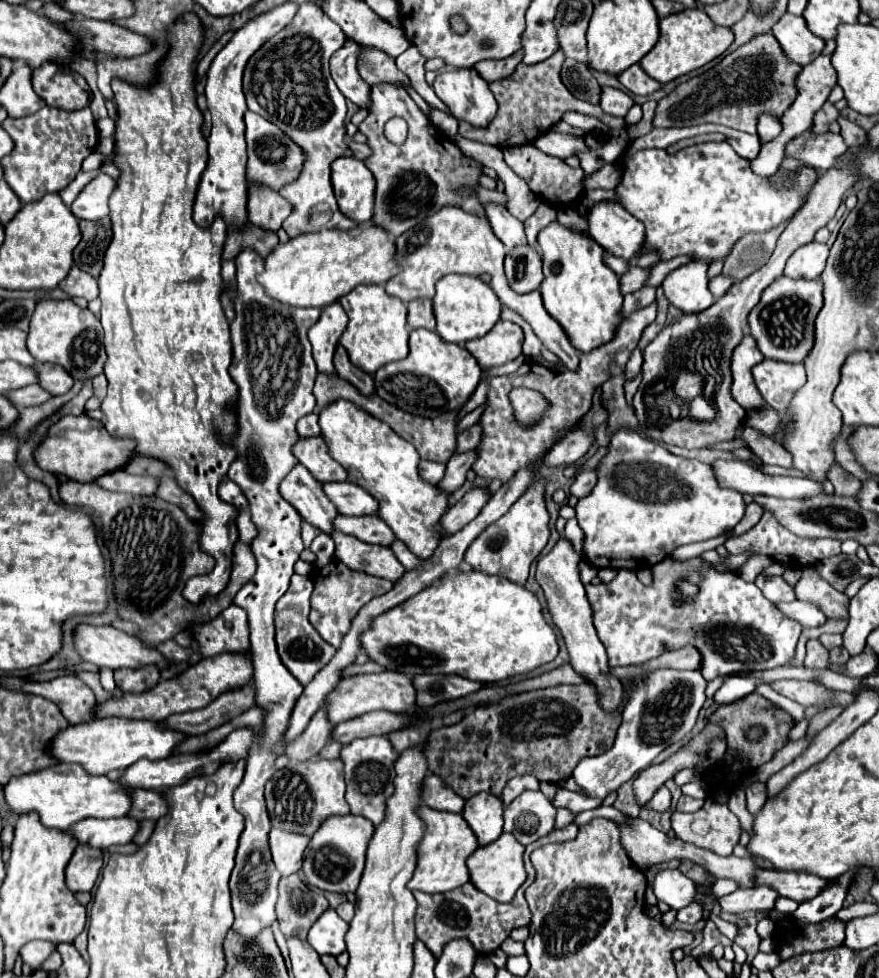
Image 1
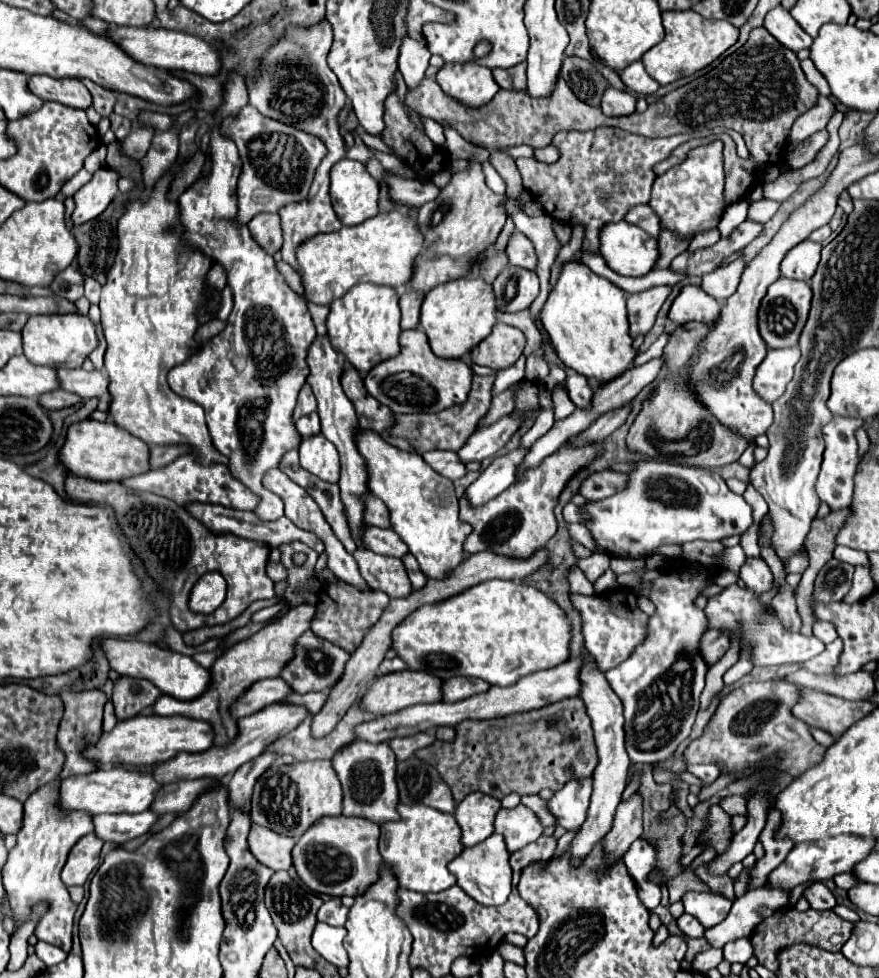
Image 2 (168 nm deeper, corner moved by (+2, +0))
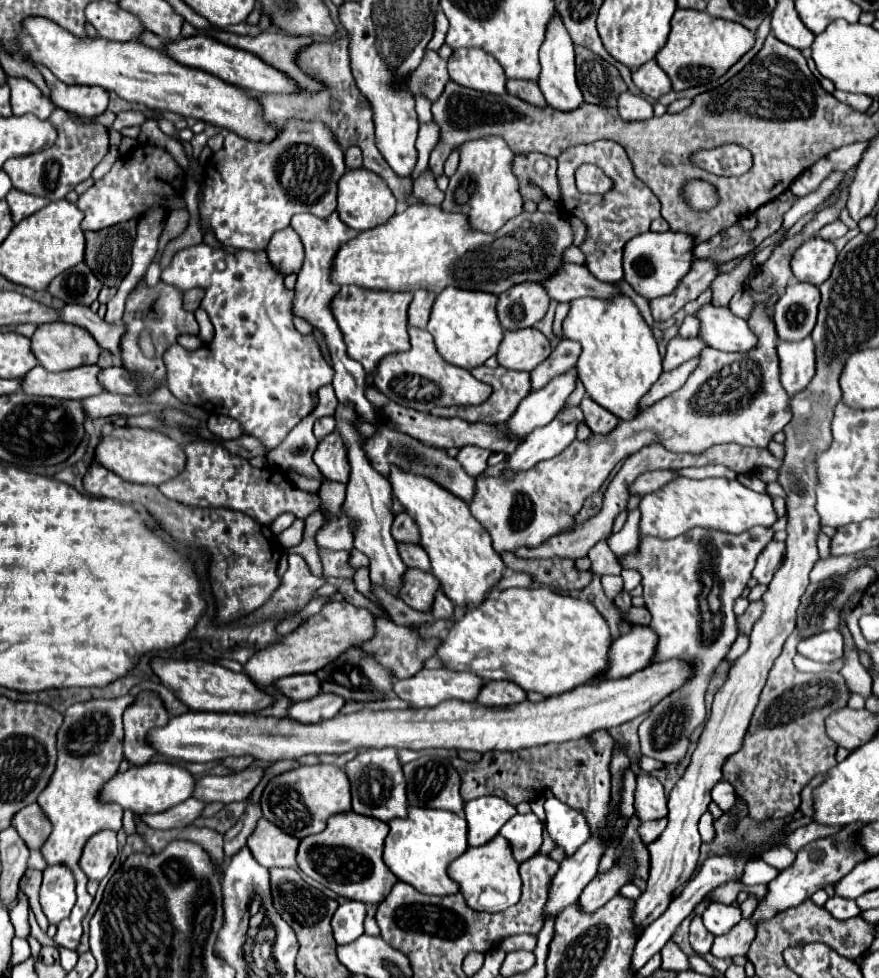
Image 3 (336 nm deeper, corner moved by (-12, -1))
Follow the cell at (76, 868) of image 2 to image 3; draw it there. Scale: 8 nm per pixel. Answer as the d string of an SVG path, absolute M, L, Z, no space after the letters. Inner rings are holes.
M100 831L86 841L80 869L86 873L88 879L104 879L110 865L116 859L116 833L114 831Z

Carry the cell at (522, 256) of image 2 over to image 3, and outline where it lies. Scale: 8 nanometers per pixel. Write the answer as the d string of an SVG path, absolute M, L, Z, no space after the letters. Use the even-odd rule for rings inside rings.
M564 263L560 271L546 283L546 291L556 301L572 301L578 297L596 297L610 301L622 295L620 287L612 283L600 283L596 277L590 275L586 265Z

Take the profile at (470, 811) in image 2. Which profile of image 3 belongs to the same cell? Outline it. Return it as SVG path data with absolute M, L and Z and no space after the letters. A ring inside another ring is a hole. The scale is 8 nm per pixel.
M478 797L464 807L468 823L468 845L478 847L494 839L500 827L518 811L500 797Z

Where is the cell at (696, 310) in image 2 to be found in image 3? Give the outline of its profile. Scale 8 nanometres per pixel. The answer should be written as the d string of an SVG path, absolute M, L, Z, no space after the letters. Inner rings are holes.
M704 305L696 313L702 321L700 335L704 341L718 351L750 351L756 347L756 335L750 331L748 323L736 317L726 307Z

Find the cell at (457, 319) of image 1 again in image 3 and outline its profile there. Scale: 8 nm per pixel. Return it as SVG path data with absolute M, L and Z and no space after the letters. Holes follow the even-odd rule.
M446 287L436 297L426 329L432 333L442 359L462 369L474 369L482 365L488 357L496 355L504 333L496 317L496 301L498 299L488 293L464 291L456 287Z

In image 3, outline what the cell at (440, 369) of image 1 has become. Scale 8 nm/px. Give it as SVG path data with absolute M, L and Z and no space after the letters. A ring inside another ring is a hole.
M408 329L410 349L404 353L392 353L376 367L374 385L390 401L416 411L430 411L432 407L448 405L480 405L492 395L492 387L474 379L470 371L446 363L434 347L434 339L426 329Z

